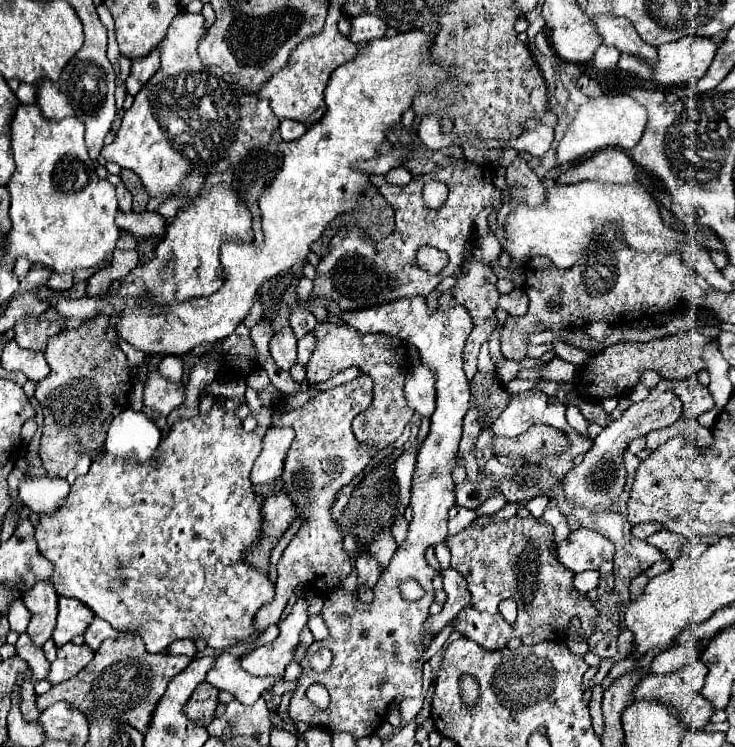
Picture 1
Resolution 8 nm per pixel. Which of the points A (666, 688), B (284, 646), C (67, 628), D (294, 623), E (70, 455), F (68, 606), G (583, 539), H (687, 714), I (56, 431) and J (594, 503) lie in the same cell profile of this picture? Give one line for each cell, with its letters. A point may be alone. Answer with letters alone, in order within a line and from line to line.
A H
B D
C F
E I
G
J

